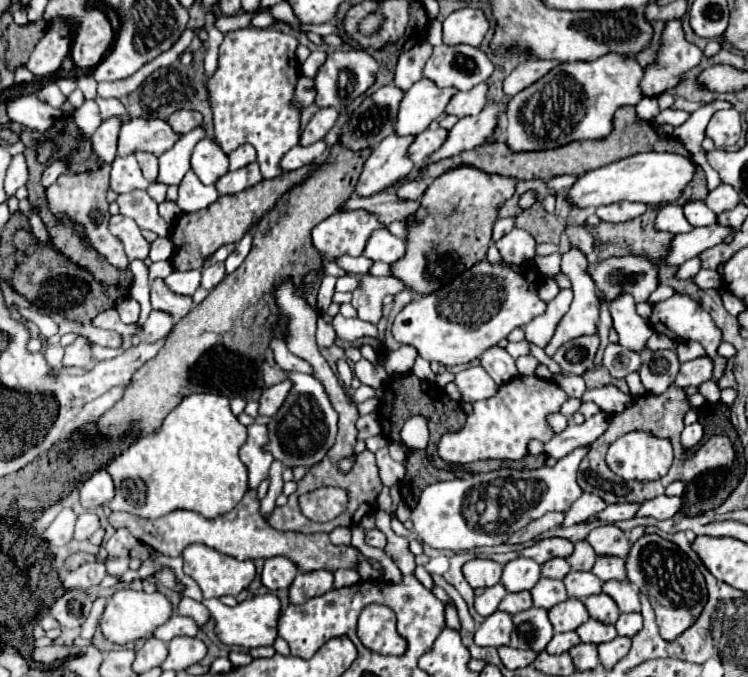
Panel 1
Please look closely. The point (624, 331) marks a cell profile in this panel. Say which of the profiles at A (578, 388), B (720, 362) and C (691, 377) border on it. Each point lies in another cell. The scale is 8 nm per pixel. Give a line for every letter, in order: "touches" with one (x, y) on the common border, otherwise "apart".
A: apart
B: touches (651, 326)
C: apart

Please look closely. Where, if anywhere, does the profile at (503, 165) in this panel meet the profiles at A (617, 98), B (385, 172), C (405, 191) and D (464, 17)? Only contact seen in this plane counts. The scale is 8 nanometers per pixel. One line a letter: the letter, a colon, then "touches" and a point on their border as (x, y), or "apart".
A: touches (574, 139)
B: touches (404, 177)
C: touches (413, 181)
D: apart

